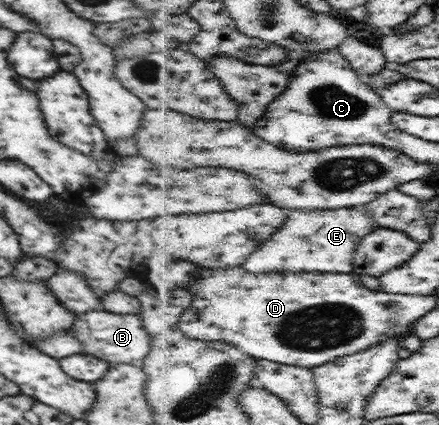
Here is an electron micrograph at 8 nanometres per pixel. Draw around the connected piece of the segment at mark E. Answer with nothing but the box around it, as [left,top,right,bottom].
[246,207,377,273]

